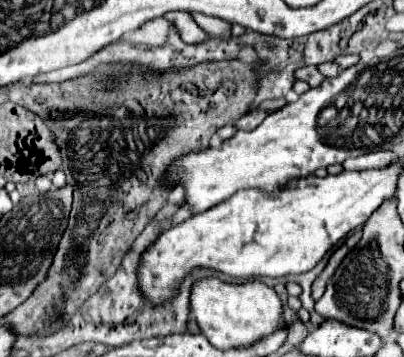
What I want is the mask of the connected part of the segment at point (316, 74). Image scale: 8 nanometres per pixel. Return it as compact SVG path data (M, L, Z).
M303 66L301 70L295 70L295 78L305 80L309 86L319 86L325 80L325 76L321 76L321 72L315 66Z

